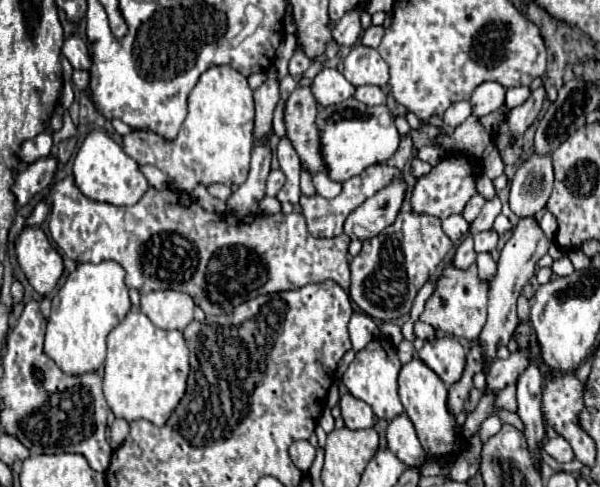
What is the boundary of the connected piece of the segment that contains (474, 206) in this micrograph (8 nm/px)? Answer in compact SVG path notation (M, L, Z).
M474 194L474 196L468 200L466 208L462 210L464 220L466 220L466 222L474 222L474 218L480 214L480 210L482 210L484 202L486 202L486 200L484 200L484 196L482 196L482 194Z

